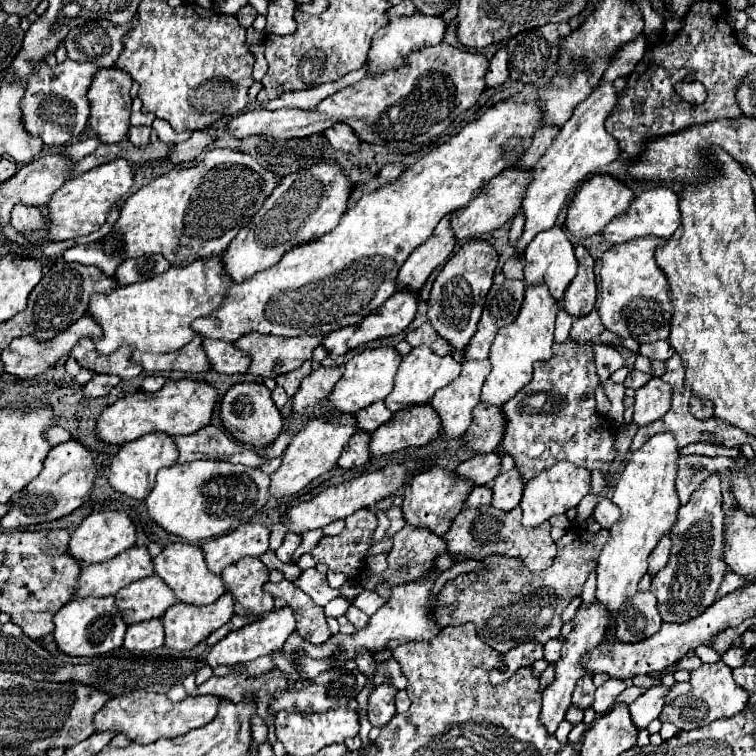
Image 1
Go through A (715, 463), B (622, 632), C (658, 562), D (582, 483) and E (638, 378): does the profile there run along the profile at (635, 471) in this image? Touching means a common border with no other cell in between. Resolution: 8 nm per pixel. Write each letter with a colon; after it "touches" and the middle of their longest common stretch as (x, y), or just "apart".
A: touches (675, 480)
B: touches (624, 601)
C: touches (653, 549)
D: apart
E: apart

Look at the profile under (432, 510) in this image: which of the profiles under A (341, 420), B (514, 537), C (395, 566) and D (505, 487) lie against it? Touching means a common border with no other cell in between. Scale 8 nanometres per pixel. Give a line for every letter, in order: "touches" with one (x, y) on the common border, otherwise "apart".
A: apart
B: touches (452, 522)
C: touches (426, 529)
D: apart

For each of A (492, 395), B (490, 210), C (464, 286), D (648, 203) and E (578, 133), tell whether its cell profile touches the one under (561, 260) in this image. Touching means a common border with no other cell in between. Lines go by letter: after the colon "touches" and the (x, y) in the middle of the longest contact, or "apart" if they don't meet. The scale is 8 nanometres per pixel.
A: touches (548, 291)
B: apart
C: apart
D: apart
E: touches (537, 234)

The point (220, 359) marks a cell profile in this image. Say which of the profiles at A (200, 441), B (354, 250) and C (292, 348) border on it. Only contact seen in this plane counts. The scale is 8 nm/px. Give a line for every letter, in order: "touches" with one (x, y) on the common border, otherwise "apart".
A: apart
B: touches (219, 339)
C: touches (246, 353)

